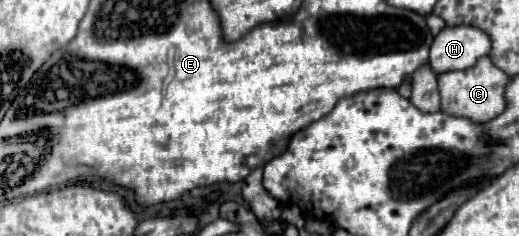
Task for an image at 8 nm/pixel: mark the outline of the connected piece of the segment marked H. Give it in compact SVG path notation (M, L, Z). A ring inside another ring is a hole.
M474 26L442 28L430 46L430 68L436 74L450 70L466 70L480 56L488 56L490 40Z

